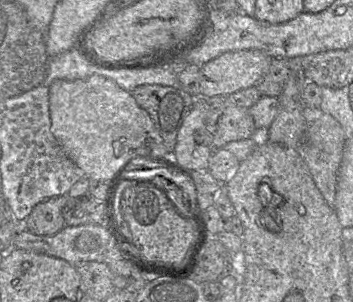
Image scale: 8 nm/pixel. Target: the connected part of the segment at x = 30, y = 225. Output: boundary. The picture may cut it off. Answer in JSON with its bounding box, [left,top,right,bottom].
[23,195,67,235]

